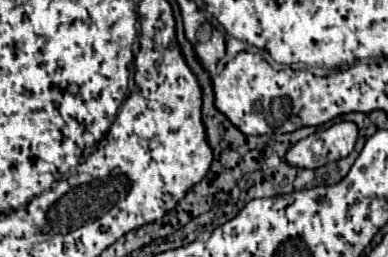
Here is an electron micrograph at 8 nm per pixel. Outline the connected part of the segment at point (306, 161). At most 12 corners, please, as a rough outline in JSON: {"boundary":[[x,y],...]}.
{"boundary":[[340,121],[300,139],[286,153],[294,167],[344,159],[358,127]]}

